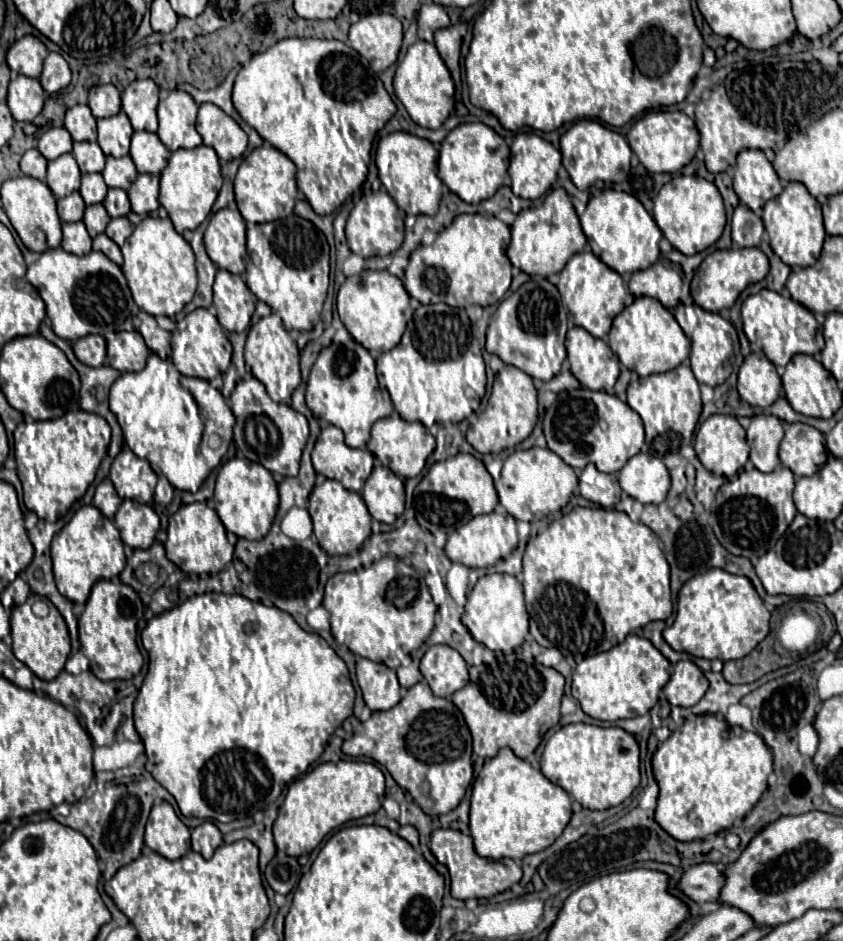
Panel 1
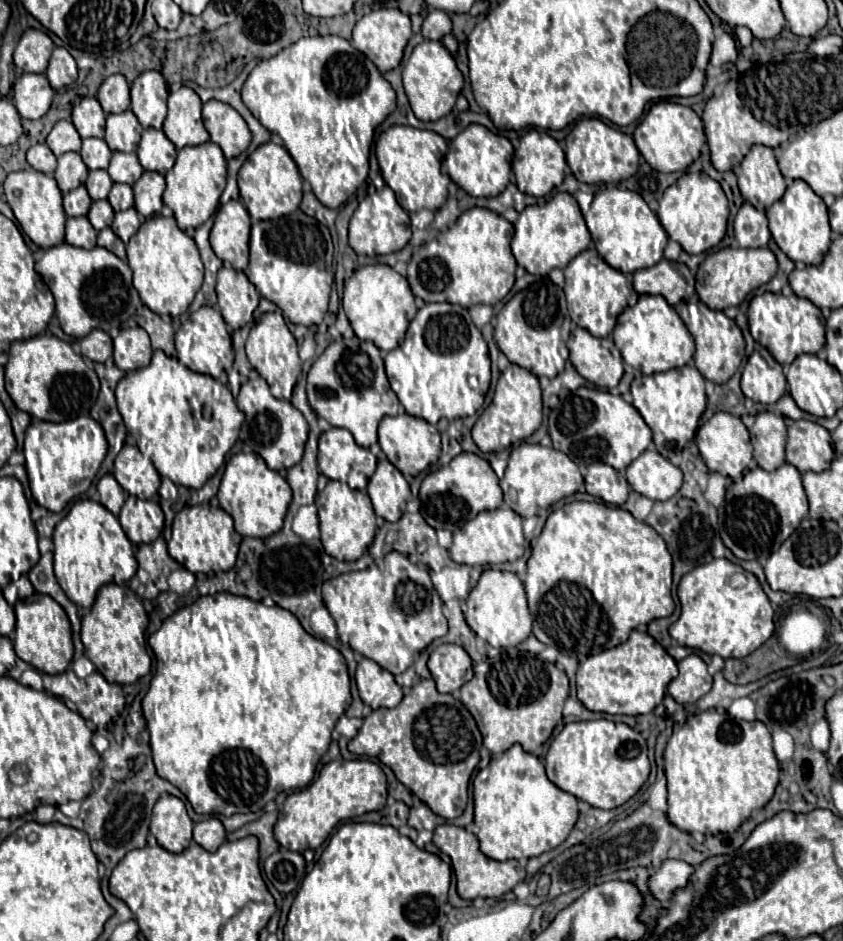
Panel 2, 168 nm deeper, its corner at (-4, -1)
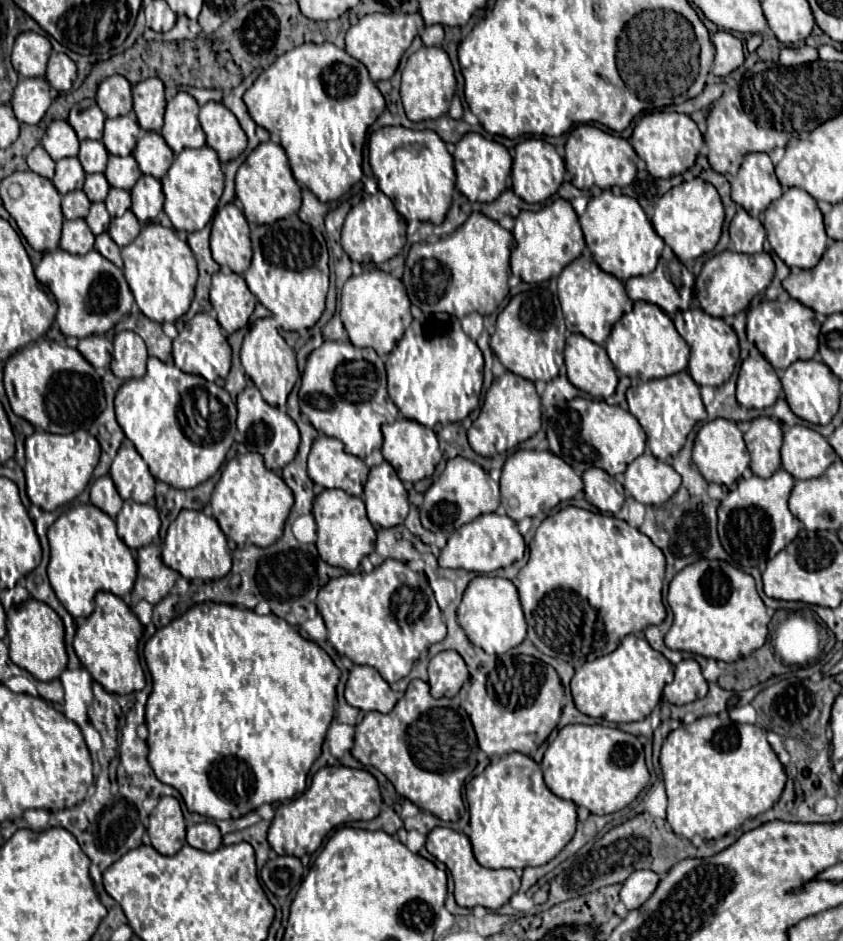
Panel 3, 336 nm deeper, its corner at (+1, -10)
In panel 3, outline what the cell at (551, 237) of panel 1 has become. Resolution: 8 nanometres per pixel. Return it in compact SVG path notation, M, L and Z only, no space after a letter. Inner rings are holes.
M561 197L545 205L541 211L521 211L515 219L513 237L517 247L511 253L511 271L525 283L543 283L557 277L559 271L563 271L563 267L571 263L571 259L577 259L585 249L577 213L571 203Z

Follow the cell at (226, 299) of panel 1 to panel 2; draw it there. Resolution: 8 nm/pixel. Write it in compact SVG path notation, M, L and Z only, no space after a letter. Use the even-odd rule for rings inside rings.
M222 266L216 282L216 294L222 318L232 330L238 330L252 322L260 294L244 272L234 270L232 266Z

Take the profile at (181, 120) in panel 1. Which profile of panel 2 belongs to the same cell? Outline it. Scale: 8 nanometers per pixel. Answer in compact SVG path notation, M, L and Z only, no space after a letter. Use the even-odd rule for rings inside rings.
M182 86L168 96L168 116L164 120L164 134L180 150L184 146L198 146L210 140L202 124L202 102L192 88Z

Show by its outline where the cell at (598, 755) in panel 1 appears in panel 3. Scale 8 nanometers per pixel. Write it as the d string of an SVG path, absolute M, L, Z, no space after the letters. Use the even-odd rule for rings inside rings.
M565 725L549 743L541 769L547 787L561 799L587 807L595 815L607 815L627 807L649 783L641 741L621 729L603 725Z

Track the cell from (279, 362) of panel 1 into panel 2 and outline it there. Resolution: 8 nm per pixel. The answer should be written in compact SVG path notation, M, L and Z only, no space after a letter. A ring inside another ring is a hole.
M268 312L252 326L248 342L246 342L246 354L248 354L252 368L256 368L256 372L268 382L272 394L276 398L290 400L294 384L296 384L300 370L302 370L302 362L298 358L296 338L290 334L280 312Z

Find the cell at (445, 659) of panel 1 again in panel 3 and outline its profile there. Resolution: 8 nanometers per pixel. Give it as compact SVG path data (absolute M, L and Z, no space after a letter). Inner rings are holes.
M441 651L429 661L429 685L433 697L455 697L469 673L457 651Z

